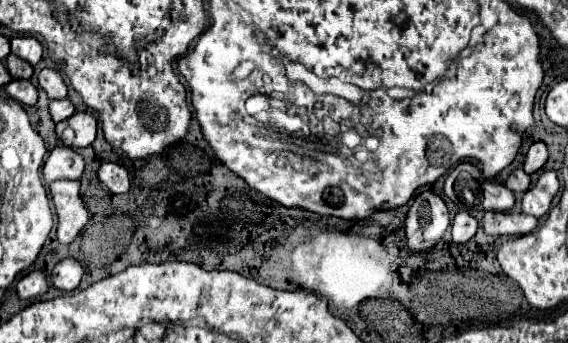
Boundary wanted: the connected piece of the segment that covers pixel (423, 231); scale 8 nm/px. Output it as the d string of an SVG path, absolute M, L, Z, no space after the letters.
M430 189L418 193L408 209L404 225L410 249L430 249L450 225L444 199Z

